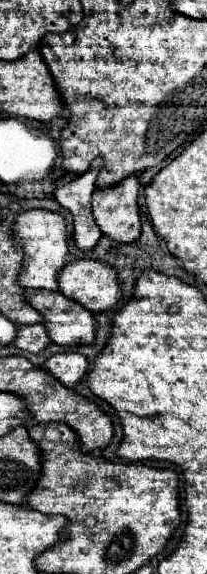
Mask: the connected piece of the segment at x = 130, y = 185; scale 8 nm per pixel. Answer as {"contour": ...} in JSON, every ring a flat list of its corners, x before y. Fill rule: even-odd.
{"contour":[[129,176,115,186,93,192,93,216,101,232,117,242,133,242,141,232,139,176]]}

